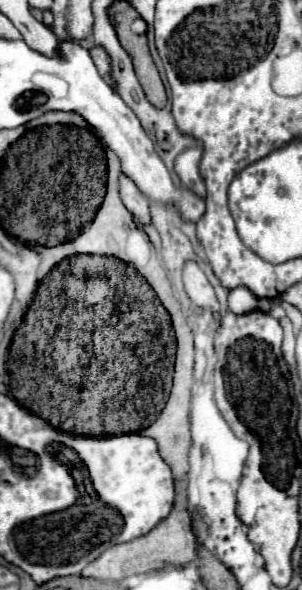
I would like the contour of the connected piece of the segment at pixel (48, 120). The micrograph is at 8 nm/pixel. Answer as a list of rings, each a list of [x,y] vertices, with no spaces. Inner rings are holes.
[[[48,111],[44,113],[38,121],[34,121],[36,125],[52,125],[52,123],[62,123],[62,125],[78,125],[78,127],[88,127],[86,121],[78,115],[78,113],[66,113],[66,111]]]

